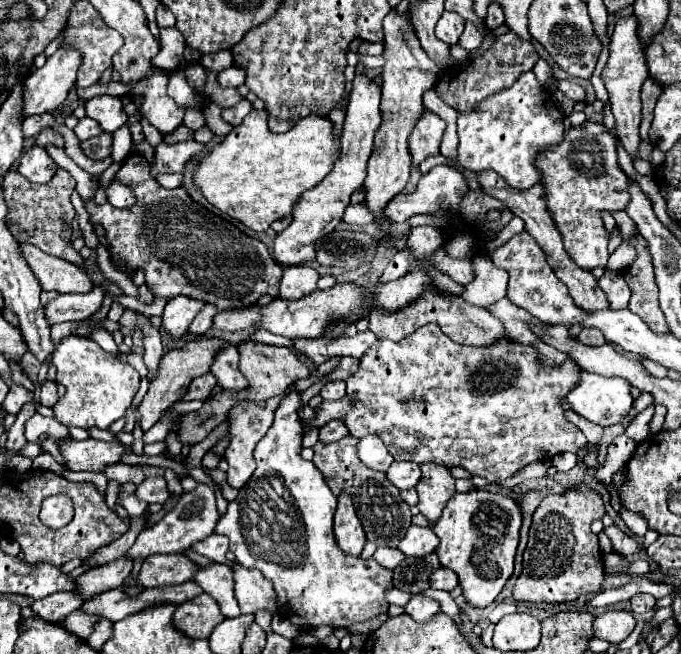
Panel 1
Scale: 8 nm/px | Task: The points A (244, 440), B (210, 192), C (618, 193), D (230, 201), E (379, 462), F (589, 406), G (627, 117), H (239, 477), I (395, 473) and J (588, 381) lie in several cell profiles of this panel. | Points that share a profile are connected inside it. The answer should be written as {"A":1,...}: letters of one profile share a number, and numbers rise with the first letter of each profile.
{"A":1,"B":2,"C":3,"D":2,"E":4,"F":5,"G":6,"H":1,"I":7,"J":5}

